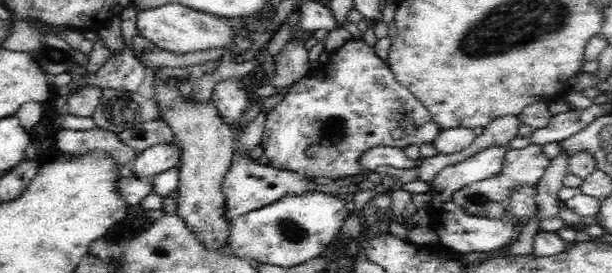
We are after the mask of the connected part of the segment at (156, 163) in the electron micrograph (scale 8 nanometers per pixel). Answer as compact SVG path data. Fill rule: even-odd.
M175 141L145 148L136 157L135 165L133 165L133 178L150 180L163 171L178 167L180 155L180 147Z

